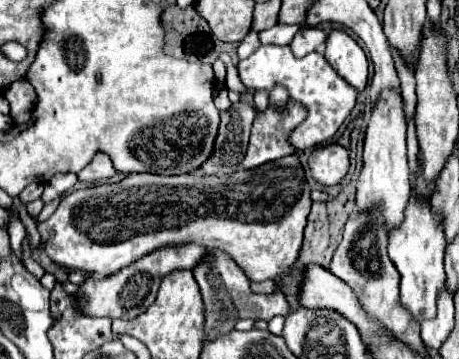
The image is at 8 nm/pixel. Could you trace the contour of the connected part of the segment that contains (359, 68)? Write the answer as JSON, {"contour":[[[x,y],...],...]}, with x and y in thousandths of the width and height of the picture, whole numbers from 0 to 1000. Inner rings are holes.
{"contour":[[[723,84],[710,111],[710,162],[719,184],[780,256],[802,228],[802,162],[793,139],[745,84]]]}

